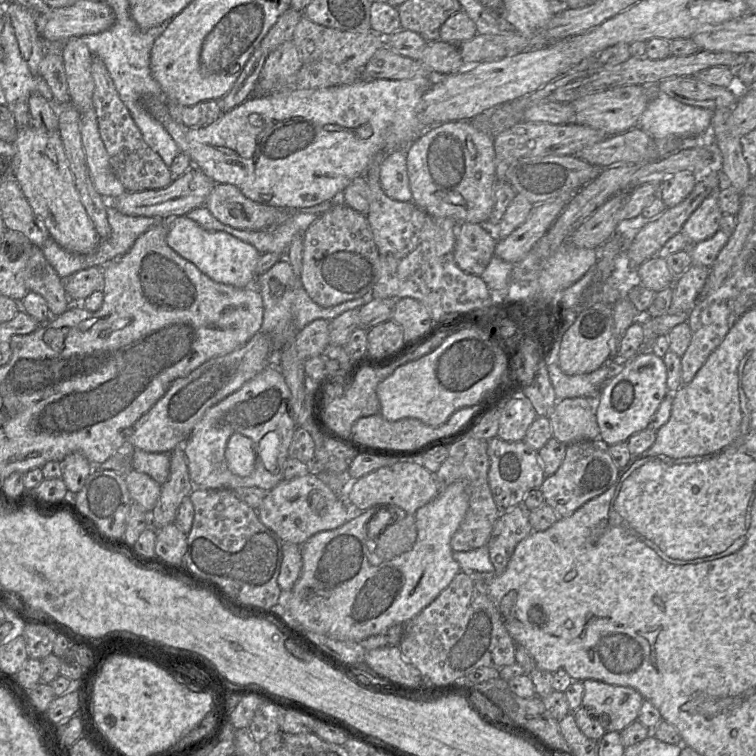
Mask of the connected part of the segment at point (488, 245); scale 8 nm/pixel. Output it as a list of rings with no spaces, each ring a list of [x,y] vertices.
[[[459,223],[454,247],[456,264],[464,272],[480,276],[494,256],[498,239],[487,225]]]

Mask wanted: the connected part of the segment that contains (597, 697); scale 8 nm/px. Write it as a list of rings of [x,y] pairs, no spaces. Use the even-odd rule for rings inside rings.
[[[593,679],[582,683],[584,693],[581,705],[598,719],[606,732],[620,733],[637,721],[643,697],[634,688]]]

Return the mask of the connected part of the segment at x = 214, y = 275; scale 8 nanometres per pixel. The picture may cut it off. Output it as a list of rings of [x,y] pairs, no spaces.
[[[186,215],[165,219],[170,220],[166,239],[169,247],[211,280],[237,288],[254,285],[258,277],[256,266],[261,256],[255,247],[227,233],[207,231]]]

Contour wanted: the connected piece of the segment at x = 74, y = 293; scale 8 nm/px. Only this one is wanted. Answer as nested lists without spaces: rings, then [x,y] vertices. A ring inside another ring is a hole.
[[[94,266],[63,278],[64,290],[72,304],[81,304],[93,292],[103,288],[103,268]]]

